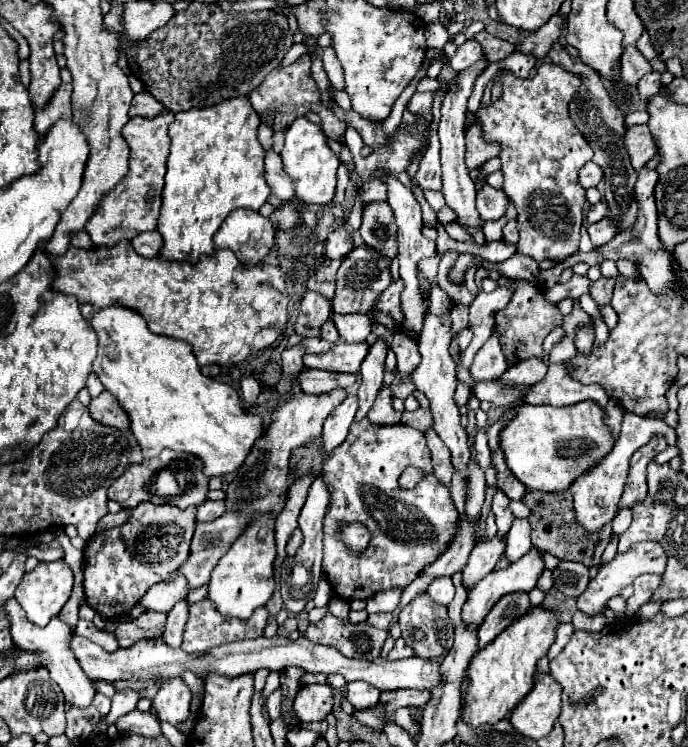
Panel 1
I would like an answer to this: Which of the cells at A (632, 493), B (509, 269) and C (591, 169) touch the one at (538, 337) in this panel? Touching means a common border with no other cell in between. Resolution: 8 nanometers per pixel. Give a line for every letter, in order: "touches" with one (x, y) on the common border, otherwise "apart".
A: apart
B: touches (518, 278)
C: apart

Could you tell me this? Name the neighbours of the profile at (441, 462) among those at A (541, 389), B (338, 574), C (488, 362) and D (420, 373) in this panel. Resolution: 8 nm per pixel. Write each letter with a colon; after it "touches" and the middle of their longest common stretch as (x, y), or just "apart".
A: apart
B: touches (432, 463)
C: apart
D: touches (444, 446)

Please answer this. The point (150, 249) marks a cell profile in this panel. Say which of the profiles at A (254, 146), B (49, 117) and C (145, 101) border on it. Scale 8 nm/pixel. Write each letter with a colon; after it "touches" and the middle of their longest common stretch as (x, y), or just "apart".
A: touches (161, 242)
B: apart
C: apart

